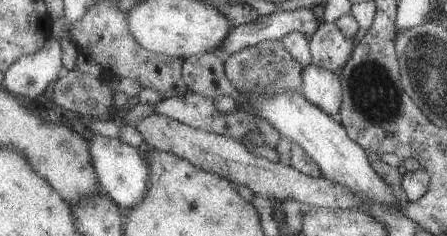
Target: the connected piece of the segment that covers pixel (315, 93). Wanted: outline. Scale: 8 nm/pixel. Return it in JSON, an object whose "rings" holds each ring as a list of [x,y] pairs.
{"rings":[[[315,63],[307,65],[302,72],[303,91],[301,93],[329,115],[340,113],[344,98],[340,74]]]}

